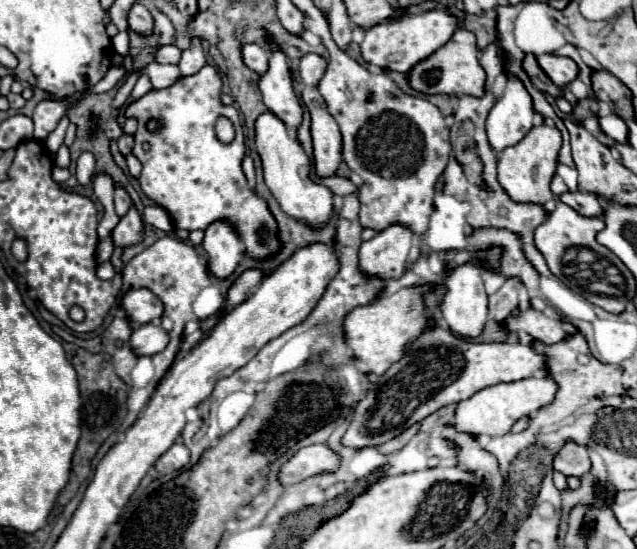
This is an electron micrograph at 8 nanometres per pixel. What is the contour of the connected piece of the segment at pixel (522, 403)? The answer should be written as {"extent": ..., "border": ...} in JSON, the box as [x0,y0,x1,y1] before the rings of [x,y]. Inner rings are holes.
{"extent":[452,378,556,436],"border":[[[526,378],[526,380],[516,380],[516,382],[502,382],[494,386],[486,386],[472,394],[466,400],[460,400],[454,408],[454,420],[452,426],[458,432],[464,434],[488,434],[488,436],[502,436],[510,432],[512,424],[522,418],[530,416],[538,408],[550,404],[556,394],[556,382],[550,378]]]}

